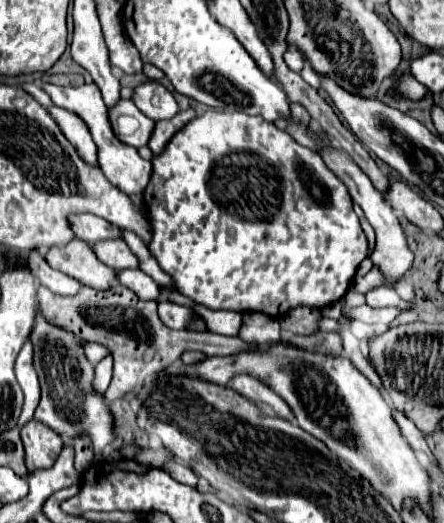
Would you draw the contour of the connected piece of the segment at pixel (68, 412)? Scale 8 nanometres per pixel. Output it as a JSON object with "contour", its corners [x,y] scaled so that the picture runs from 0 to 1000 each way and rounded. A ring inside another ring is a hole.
{"contour":[[[81,595],[77,625],[63,652],[77,663],[77,706],[86,713],[95,748],[95,763],[77,790],[77,801],[108,813],[131,832],[149,832],[158,839],[194,828],[212,851],[212,881],[230,881],[234,859],[243,859],[261,839],[261,816],[257,793],[234,755],[207,740],[212,698],[203,698],[194,679],[185,679],[185,648],[171,644],[162,656],[162,633],[140,633],[140,625],[104,618],[104,610],[95,610],[95,602],[86,602]]]}

